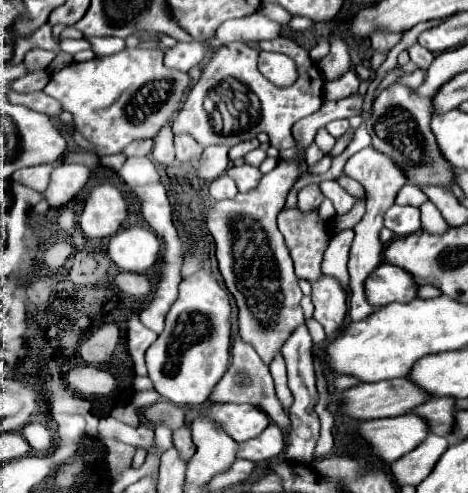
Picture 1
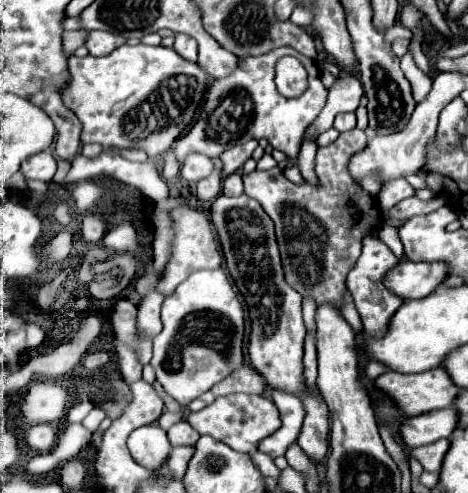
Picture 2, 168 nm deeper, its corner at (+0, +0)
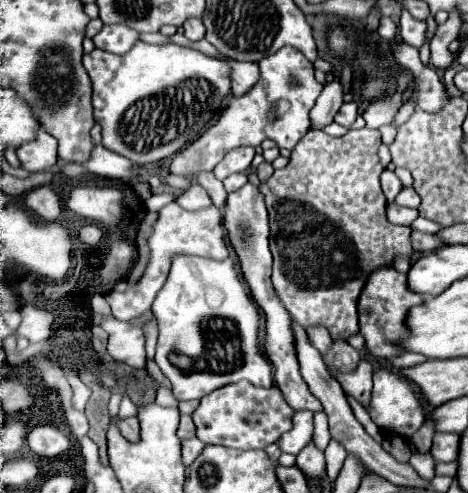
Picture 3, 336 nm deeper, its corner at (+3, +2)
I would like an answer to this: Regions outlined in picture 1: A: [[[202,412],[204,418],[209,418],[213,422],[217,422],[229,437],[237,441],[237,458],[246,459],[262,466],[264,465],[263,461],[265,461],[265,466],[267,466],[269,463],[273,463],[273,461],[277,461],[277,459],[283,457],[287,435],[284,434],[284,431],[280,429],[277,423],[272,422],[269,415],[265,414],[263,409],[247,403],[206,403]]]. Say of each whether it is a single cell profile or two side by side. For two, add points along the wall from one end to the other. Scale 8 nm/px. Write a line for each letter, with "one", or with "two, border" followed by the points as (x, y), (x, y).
A: two, border (271, 421), (258, 435), (237, 443)

